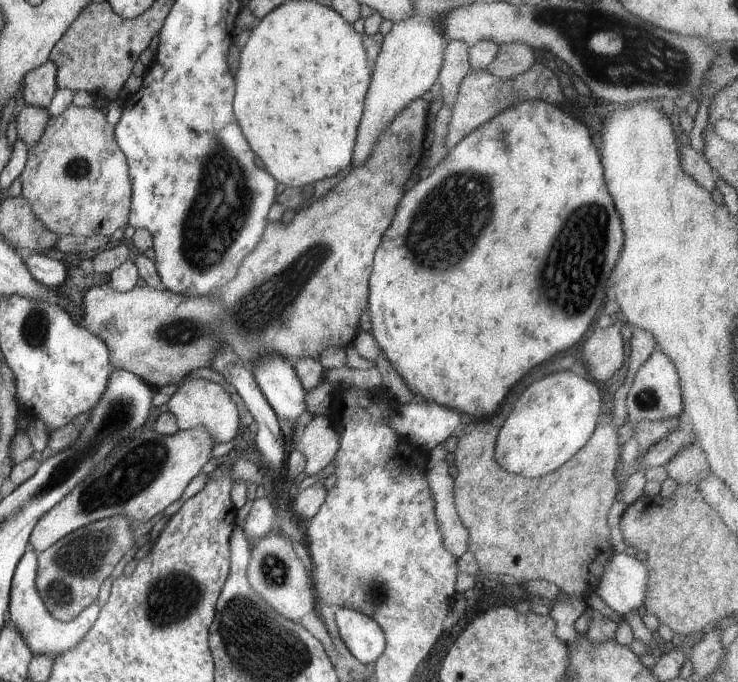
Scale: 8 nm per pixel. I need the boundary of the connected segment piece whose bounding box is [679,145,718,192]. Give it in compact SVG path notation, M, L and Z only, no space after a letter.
M690 145L680 146L681 165L685 174L692 177L700 186L712 192L716 189L718 176L702 152L697 152Z

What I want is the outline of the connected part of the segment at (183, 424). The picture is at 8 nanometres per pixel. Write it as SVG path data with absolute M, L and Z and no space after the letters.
M208 379L188 380L178 388L167 404L182 430L203 426L210 431L210 436L215 440L215 444L232 441L238 437L238 429L241 424L237 404L232 400L230 392L216 382Z

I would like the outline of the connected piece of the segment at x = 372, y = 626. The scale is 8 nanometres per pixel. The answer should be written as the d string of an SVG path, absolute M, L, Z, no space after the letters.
M340 607L335 614L339 634L351 653L364 664L376 662L386 646L382 627L357 610Z

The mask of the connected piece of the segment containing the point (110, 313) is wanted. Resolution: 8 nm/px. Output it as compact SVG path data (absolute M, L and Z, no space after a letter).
M422 97L409 102L397 114L397 117L390 123L390 126L387 126L387 129L380 135L370 158L358 168L352 169L350 174L341 182L338 182L338 184L326 194L325 198L313 203L308 202L304 209L298 209L295 217L288 224L283 224L282 221L267 224L261 241L257 244L257 248L255 247L250 254L247 254L242 264L238 267L236 280L230 279L230 282L226 284L226 286L222 286L222 288L219 288L214 294L202 297L187 297L168 289L158 290L150 288L148 285L145 287L138 287L136 285L132 290L125 293L115 291L108 285L100 288L92 287L88 290L84 295L83 304L85 327L106 343L106 346L110 349L109 359L113 368L133 372L144 380L147 380L154 389L157 390L160 387L180 382L180 380L186 378L192 370L196 370L196 368L210 368L211 360L214 358L217 350L226 345L230 345L235 350L235 353L243 360L243 364L248 368L253 366L253 360L256 357L265 355L266 353L276 353L292 361L302 357L310 357L319 360L319 354L325 348L339 346L345 349L350 346L360 331L360 316L362 316L362 312L366 311L369 307L369 278L373 269L373 258L376 249L398 210L399 202L405 195L404 185L412 176L414 167L419 164L420 160L423 159L425 155L422 144L429 127L426 121L430 109L429 105L429 102L422 99Z

